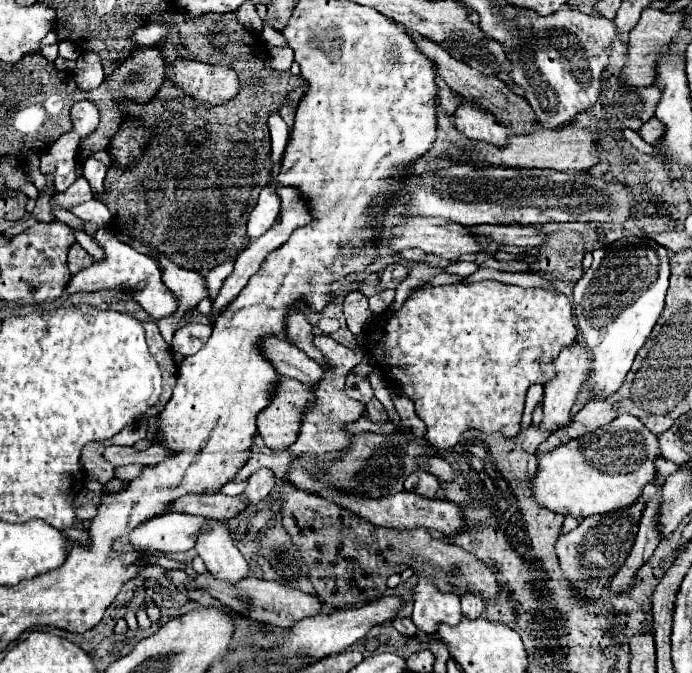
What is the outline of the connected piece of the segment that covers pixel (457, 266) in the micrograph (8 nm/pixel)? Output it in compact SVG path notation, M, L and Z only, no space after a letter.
M453 262L449 264L445 270L447 272L455 272L455 274L461 274L461 276L467 276L467 274L473 274L479 266L475 262Z

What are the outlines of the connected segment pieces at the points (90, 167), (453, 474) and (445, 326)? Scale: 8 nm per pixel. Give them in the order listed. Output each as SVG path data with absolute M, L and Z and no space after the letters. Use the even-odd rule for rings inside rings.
M87 158L85 164L83 164L83 176L89 180L89 184L93 184L93 188L95 188L95 198L101 198L105 172L107 172L107 166L101 164L101 162L95 160L95 158Z
M431 456L431 458L423 458L421 462L421 468L435 474L439 480L445 480L445 482L453 482L457 478L457 470L451 468L451 464L443 458L437 458L437 456Z
M481 280L473 284L421 284L397 312L383 312L379 320L375 316L361 336L365 338L365 354L373 366L415 404L417 416L427 424L429 444L439 452L449 452L469 428L485 434L501 432L505 438L515 438L521 430L519 424L529 386L547 384L555 378L553 360L563 348L575 342L577 328L571 300L565 294Z

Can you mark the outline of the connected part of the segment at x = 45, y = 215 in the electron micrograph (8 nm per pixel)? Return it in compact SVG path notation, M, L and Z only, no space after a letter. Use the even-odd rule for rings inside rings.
M41 192L41 196L37 198L37 206L35 206L35 210L31 212L31 214L37 218L37 222L51 222L51 220L53 220L49 200L51 200L51 192Z

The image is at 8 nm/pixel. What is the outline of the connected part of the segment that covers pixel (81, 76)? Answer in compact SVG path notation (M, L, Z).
M97 52L81 54L75 64L73 74L75 74L75 82L77 82L77 86L81 86L81 90L89 92L89 90L97 88L103 82L103 66L101 66Z

